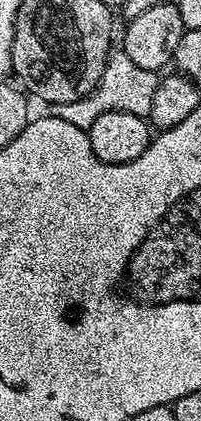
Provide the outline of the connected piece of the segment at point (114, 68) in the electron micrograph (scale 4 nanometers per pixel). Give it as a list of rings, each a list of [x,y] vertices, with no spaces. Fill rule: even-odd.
[[[118,50],[106,59],[104,74],[100,76],[100,82],[96,86],[96,90],[92,90],[92,94],[88,94],[76,102],[47,104],[44,112],[47,116],[64,118],[64,122],[72,122],[72,126],[87,130],[92,126],[92,122],[96,122],[96,118],[100,118],[100,114],[109,112],[127,112],[149,117],[152,110],[152,98],[156,95],[159,79],[159,73],[143,70],[140,66],[136,66],[136,62],[132,62],[132,58],[128,58],[128,54]]]

